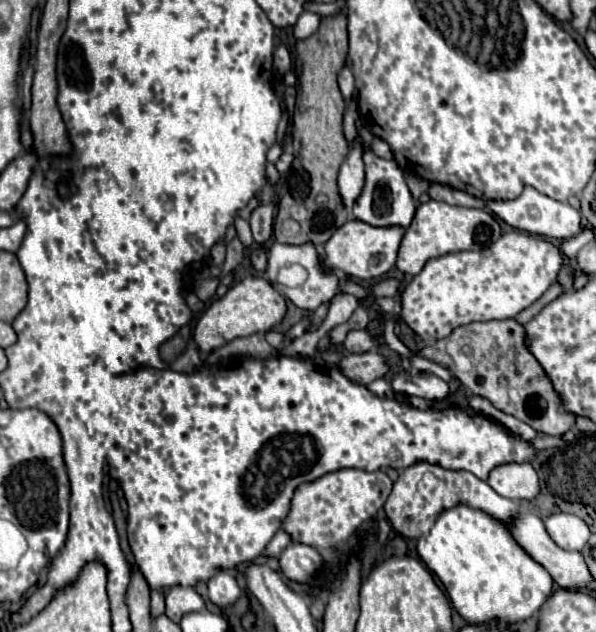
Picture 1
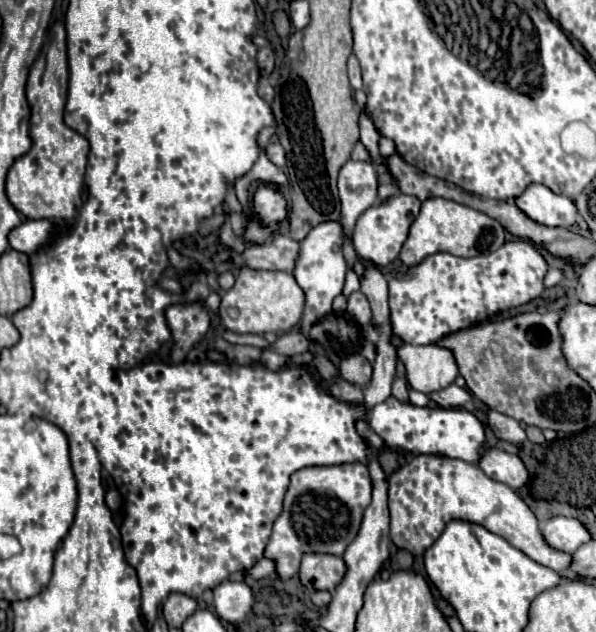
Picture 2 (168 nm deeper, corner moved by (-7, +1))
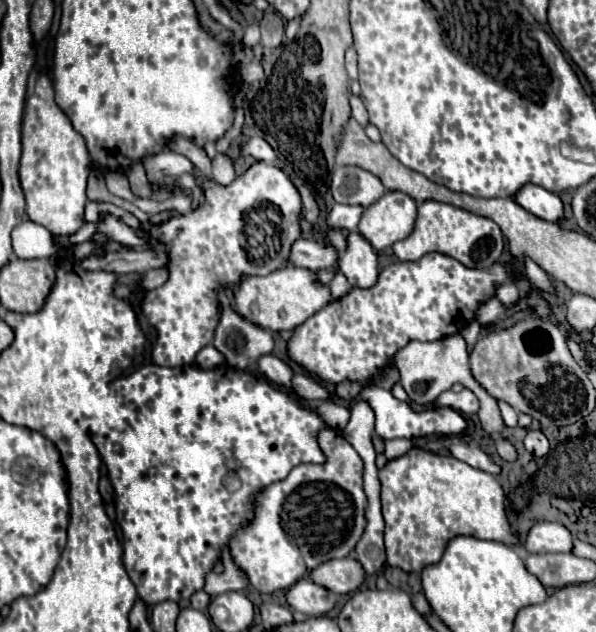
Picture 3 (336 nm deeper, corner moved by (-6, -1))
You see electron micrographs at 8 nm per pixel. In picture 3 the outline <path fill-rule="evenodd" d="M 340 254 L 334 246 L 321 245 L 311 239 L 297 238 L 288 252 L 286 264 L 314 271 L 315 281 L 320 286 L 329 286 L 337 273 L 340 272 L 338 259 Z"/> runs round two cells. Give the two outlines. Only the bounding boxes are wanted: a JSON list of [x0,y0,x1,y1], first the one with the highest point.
[[286,238,340,271],[314,262,340,286]]

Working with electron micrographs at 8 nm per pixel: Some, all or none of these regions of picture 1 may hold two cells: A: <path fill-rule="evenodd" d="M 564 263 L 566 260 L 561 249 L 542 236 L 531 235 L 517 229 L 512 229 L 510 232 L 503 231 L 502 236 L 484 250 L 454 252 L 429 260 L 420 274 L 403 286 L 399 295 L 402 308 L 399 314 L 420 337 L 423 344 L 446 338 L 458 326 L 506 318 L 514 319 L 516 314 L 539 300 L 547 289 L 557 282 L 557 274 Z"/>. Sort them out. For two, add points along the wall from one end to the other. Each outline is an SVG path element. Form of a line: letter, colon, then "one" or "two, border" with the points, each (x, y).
A: one

